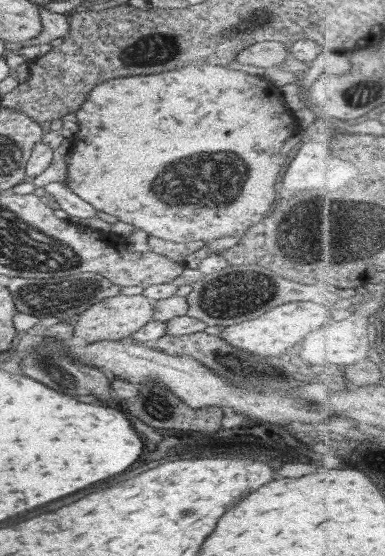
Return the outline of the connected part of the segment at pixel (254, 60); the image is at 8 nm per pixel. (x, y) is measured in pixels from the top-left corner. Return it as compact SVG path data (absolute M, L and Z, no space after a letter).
M262 41L251 44L241 49L233 58L238 65L257 66L257 68L267 68L267 66L279 65L289 56L285 44L275 41Z

